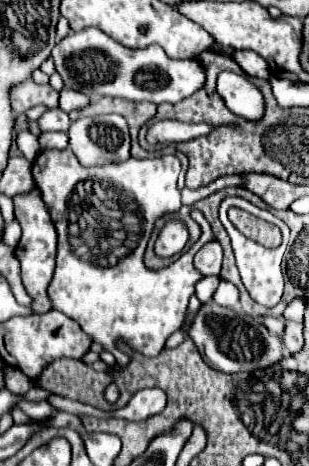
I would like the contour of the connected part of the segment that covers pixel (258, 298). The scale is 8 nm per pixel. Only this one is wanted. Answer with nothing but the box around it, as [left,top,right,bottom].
[220,197,290,307]

